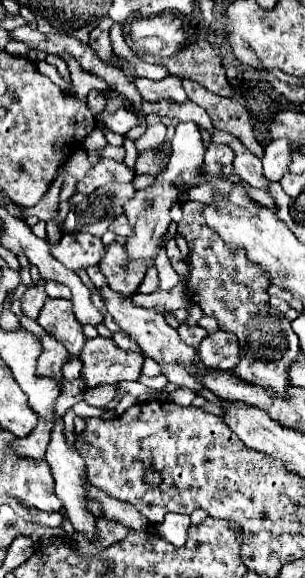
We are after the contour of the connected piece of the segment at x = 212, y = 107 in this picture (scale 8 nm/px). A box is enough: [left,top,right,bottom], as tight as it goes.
[185,80,263,158]

